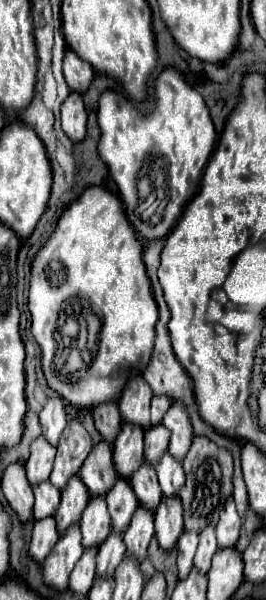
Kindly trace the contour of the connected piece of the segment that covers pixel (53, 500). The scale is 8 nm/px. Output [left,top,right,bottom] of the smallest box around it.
[33,481,61,519]

